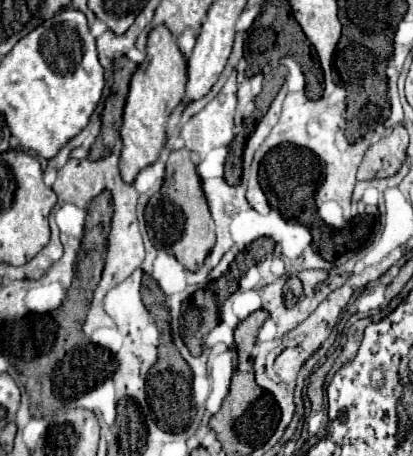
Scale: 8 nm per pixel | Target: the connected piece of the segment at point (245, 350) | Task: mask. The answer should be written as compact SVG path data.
M259 309L255 313L251 313L247 319L243 319L237 329L235 329L235 345L237 345L237 367L241 367L241 371L249 371L249 367L253 367L251 361L251 349L255 345L255 337L259 327L263 325L263 321L267 319L267 311Z

